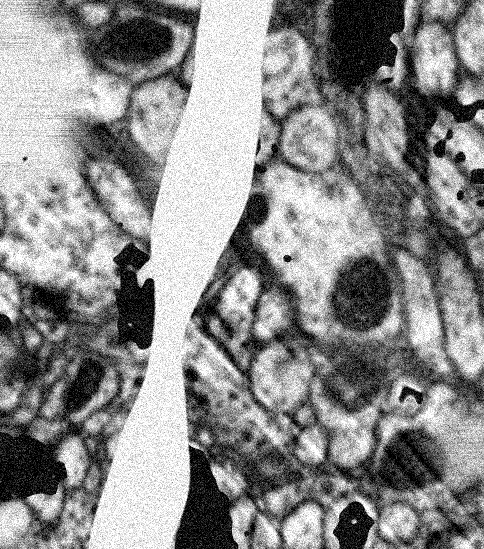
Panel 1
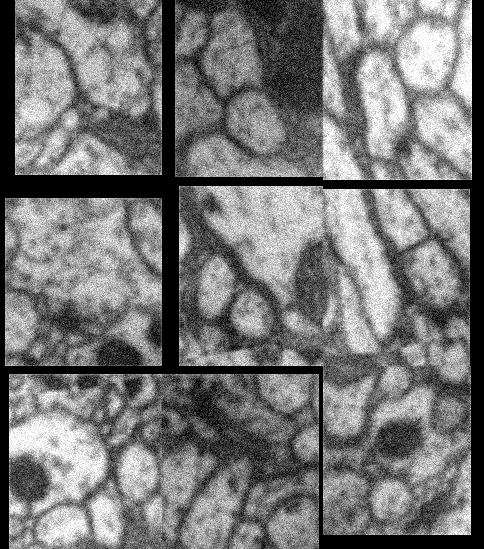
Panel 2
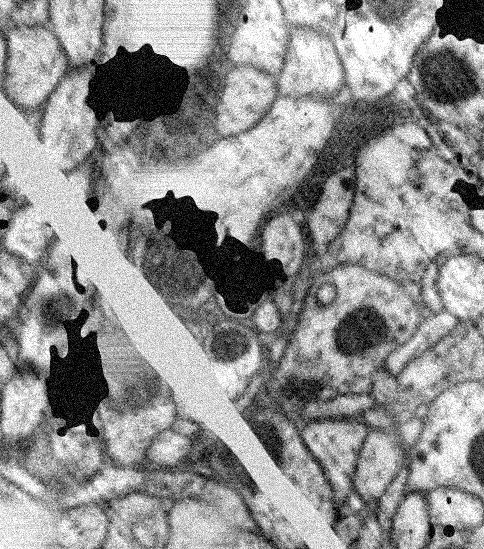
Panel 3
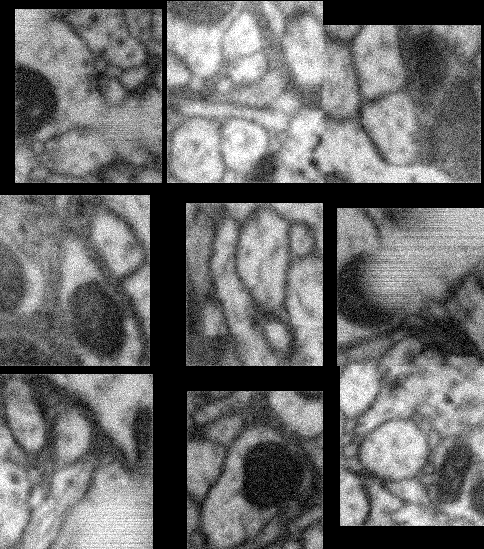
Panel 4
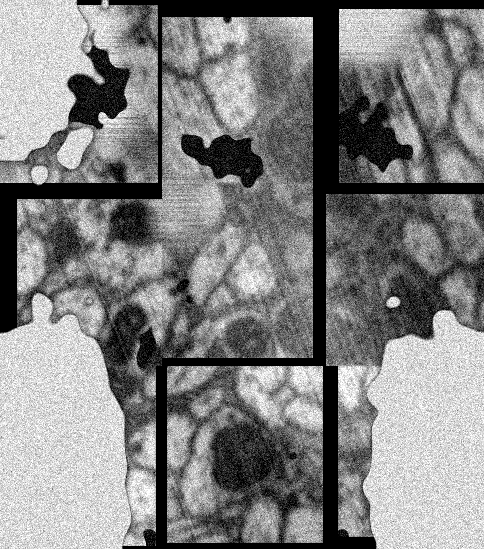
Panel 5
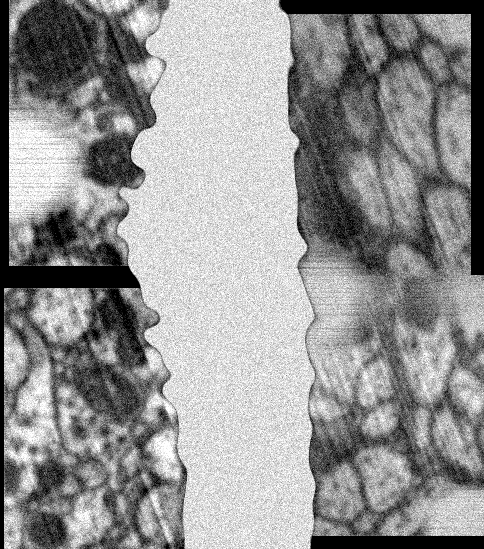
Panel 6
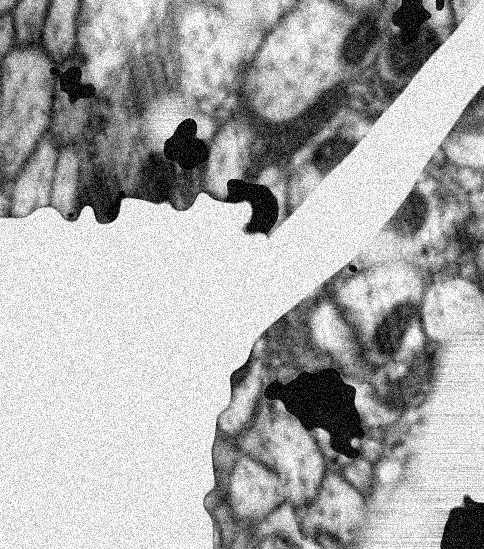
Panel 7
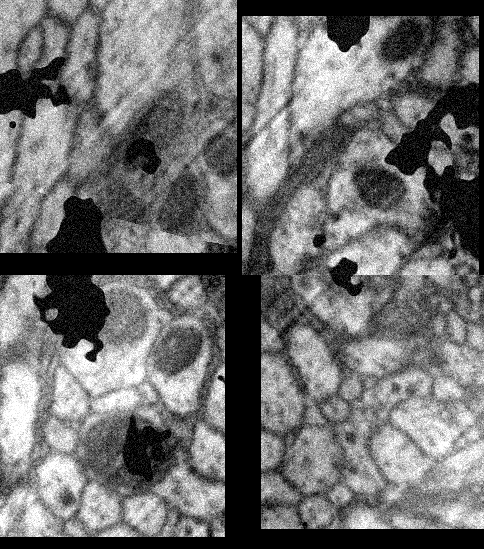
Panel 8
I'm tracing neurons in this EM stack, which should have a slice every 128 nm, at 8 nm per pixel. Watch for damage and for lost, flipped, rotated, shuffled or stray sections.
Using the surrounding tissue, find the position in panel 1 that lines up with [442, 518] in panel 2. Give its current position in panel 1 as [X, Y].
[449, 539]

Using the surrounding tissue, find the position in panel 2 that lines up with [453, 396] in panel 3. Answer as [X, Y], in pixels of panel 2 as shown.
[74, 410]

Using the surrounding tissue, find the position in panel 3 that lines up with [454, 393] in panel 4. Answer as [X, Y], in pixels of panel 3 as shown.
[403, 221]

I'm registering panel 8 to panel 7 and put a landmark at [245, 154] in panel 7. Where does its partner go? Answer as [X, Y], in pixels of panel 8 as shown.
[279, 186]

